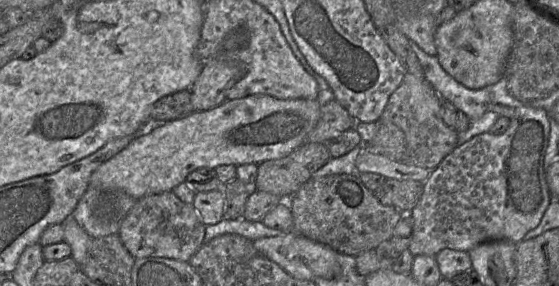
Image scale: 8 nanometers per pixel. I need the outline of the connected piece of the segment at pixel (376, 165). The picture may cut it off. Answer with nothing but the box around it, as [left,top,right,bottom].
[356,151,432,182]

